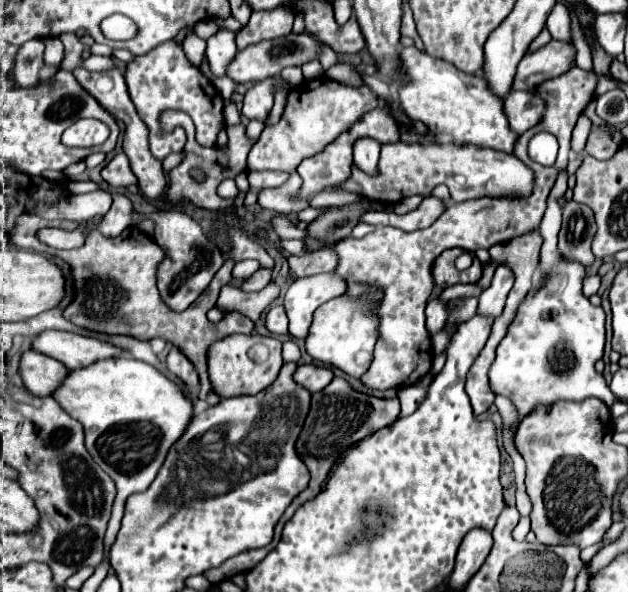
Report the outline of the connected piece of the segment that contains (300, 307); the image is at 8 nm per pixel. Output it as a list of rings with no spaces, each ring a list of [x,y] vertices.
[[[317,274],[297,278],[285,294],[285,310],[289,316],[289,334],[305,338],[313,320],[313,312],[327,300],[345,292],[345,282],[335,274]]]

